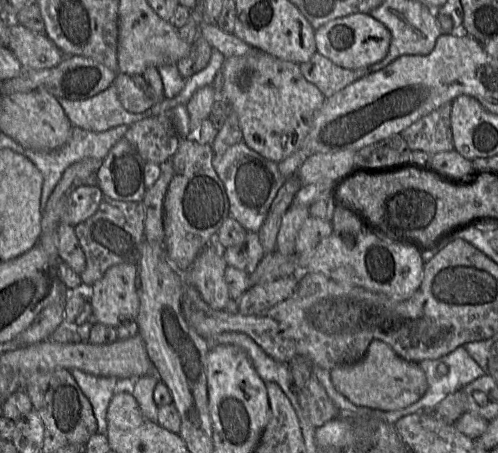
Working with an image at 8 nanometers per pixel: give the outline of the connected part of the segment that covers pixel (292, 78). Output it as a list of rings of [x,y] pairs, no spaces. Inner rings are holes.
[[[254,48],[242,56],[227,57],[221,71],[224,79],[222,97],[237,113],[246,145],[277,164],[297,151],[311,131],[313,121],[325,101],[319,88],[305,79],[300,65]]]

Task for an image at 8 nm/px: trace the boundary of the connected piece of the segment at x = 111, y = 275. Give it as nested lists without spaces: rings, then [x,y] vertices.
[[[135,262],[116,264],[92,285],[90,305],[98,323],[118,327],[123,322],[136,320],[140,307],[136,271]]]

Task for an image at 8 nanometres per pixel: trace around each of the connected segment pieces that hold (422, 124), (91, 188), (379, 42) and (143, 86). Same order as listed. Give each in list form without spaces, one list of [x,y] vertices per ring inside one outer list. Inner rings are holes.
[[[448,102],[421,117],[404,129],[401,136],[409,148],[431,154],[454,149],[451,130],[452,102]]]
[[[94,184],[77,187],[68,197],[60,223],[76,226],[85,221],[97,212],[103,195]]]
[[[355,13],[336,18],[315,30],[317,51],[340,67],[369,68],[383,60],[391,42],[391,33],[380,21],[367,13]]]
[[[117,73],[113,84],[122,106],[128,112],[143,113],[157,103],[157,97],[143,75]]]

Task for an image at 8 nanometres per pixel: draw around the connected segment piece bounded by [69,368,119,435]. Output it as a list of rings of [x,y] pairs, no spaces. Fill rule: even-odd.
[[[76,368],[69,371],[93,407],[98,434],[106,435],[107,409],[112,397],[116,394],[115,388],[119,379],[116,377],[95,376]]]

